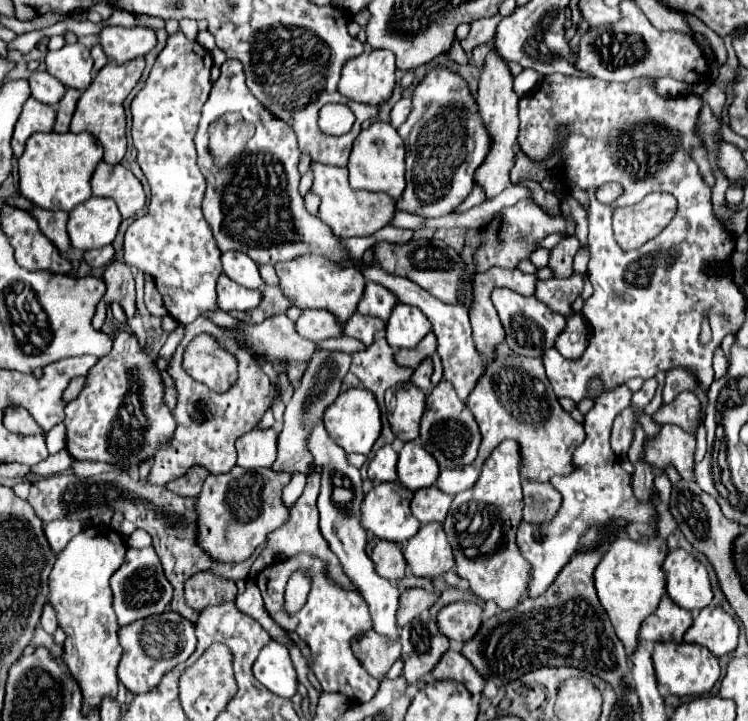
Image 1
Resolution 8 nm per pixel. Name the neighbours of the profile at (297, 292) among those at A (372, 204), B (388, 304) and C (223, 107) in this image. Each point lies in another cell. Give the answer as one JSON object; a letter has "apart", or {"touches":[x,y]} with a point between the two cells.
{"A":"apart","B":{"touches":[360,298]},"C":{"touches":[307,256]}}

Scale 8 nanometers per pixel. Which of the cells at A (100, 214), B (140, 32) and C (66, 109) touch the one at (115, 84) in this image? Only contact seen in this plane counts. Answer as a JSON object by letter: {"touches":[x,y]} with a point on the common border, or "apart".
{"A":"apart","B":{"touches":[125,62]},"C":{"touches":[74,110]}}

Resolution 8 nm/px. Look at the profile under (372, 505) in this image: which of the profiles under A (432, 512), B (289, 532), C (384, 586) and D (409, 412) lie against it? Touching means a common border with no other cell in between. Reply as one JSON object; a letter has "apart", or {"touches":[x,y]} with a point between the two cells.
{"A":{"touches":[412,512]},"B":"apart","C":{"touches":[359,517]},"D":"apart"}

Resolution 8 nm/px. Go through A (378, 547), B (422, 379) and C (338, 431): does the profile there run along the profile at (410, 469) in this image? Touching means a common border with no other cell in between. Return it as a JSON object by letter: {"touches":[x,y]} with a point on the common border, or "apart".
{"A":"apart","B":"apart","C":"apart"}

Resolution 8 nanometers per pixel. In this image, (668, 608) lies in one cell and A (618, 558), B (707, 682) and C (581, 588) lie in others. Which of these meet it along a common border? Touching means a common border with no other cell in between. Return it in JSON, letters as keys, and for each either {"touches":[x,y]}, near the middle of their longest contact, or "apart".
{"A":{"touches":[648,616]},"B":{"touches":[669,641]},"C":"apart"}

